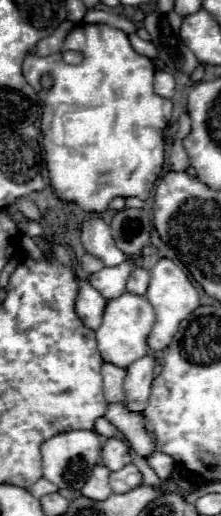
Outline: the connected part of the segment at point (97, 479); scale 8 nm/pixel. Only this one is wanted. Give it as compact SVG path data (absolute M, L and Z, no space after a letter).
M102 464L94 466L90 480L82 488L82 496L90 498L90 500L106 500L112 494L112 488L108 484L108 474L110 474L110 470L106 466L102 466Z

